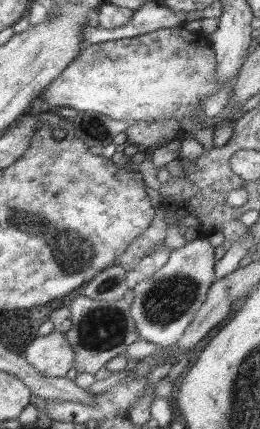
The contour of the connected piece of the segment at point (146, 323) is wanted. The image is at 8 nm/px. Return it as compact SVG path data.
M207 238L186 241L181 248L170 250L165 264L162 264L159 270L155 270L149 278L143 278L131 288L133 298L129 306L129 315L135 321L140 339L163 348L175 343L183 335L214 281L213 248Z

